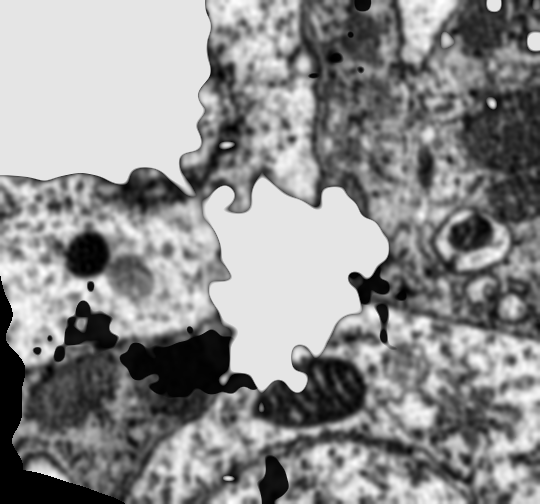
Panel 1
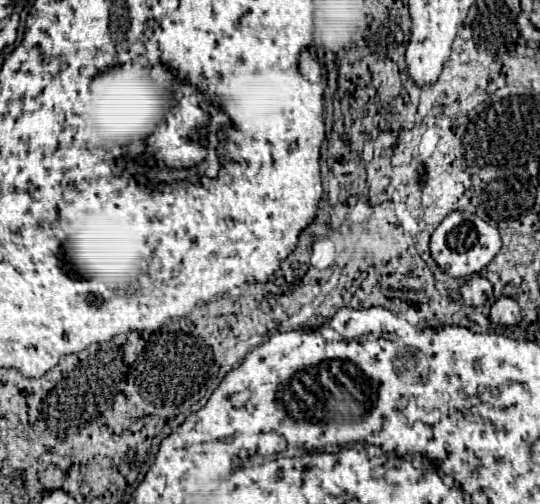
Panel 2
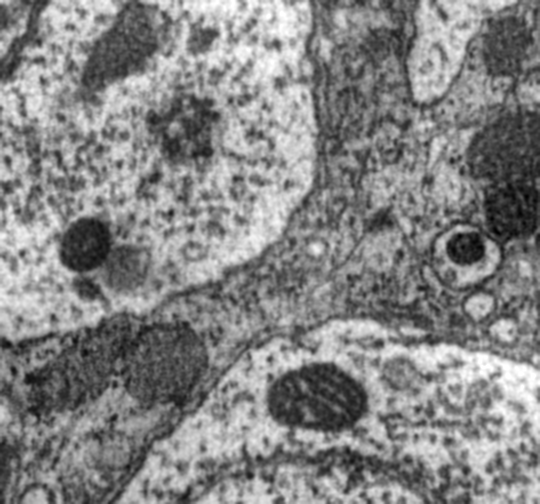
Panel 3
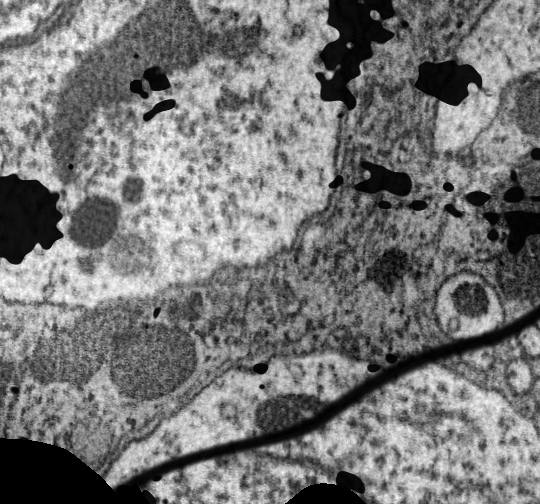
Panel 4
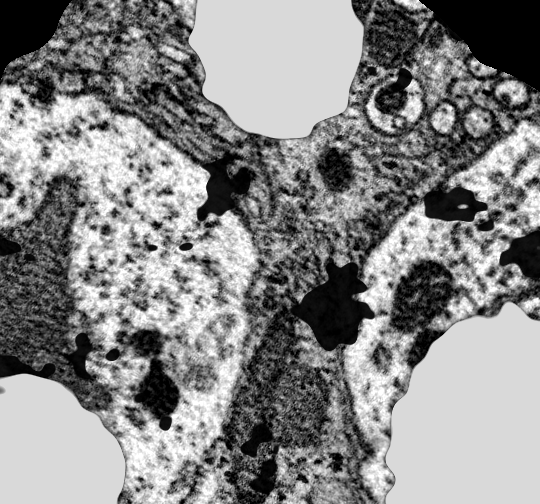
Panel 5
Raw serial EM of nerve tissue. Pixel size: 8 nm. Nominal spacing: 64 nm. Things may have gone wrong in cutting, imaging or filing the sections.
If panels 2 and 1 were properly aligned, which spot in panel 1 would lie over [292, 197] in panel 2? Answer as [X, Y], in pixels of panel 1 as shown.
[283, 175]

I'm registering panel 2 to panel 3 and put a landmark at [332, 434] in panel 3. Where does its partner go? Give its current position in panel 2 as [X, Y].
[351, 430]

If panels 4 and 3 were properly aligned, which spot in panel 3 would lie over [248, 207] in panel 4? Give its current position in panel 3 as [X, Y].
[235, 203]

